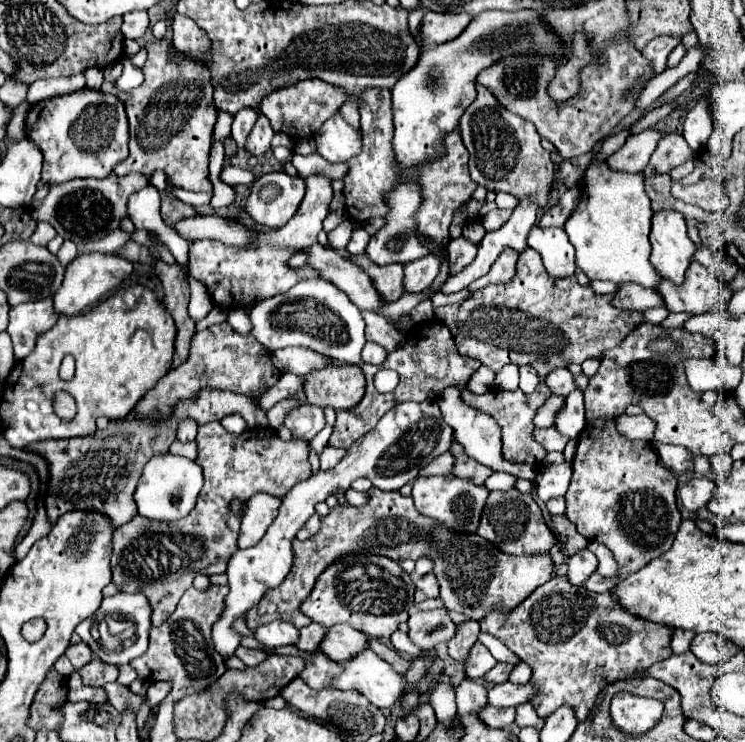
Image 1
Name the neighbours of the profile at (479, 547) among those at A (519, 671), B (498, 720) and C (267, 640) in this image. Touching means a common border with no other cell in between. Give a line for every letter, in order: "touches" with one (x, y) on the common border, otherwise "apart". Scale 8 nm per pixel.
A: apart
B: apart
C: touches (278, 619)

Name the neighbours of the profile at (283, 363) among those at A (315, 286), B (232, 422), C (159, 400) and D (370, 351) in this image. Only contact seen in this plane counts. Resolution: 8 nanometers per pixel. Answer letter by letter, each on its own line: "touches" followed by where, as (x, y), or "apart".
A: touches (304, 347)
B: apart
C: touches (274, 364)
D: apart

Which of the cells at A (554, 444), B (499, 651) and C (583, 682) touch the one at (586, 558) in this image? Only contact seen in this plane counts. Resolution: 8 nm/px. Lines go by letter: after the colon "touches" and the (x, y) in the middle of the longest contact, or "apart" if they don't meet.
A: apart
B: apart
C: touches (572, 583)

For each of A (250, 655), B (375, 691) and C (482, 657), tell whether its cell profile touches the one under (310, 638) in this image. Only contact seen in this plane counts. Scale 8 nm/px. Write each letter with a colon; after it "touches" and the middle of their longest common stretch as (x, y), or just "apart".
A: apart
B: apart
C: apart

